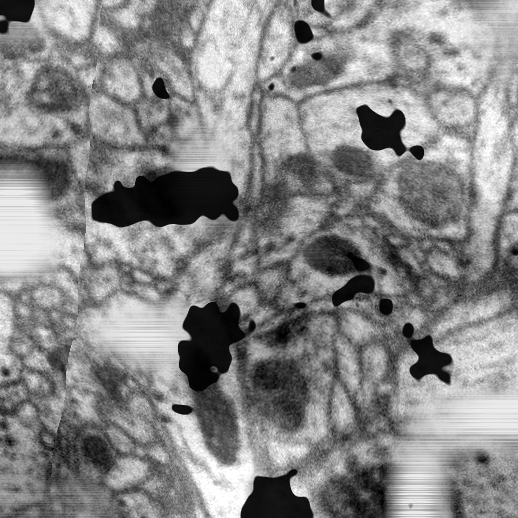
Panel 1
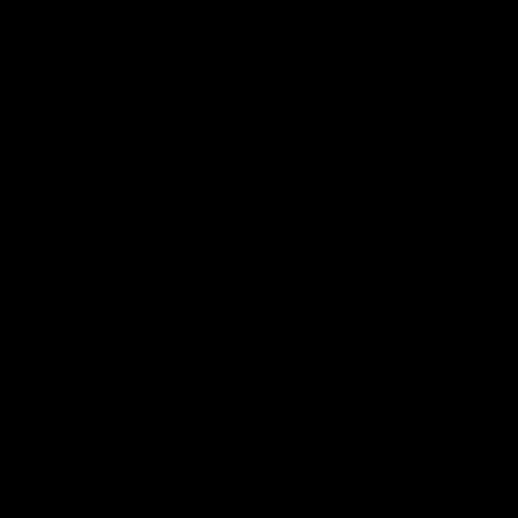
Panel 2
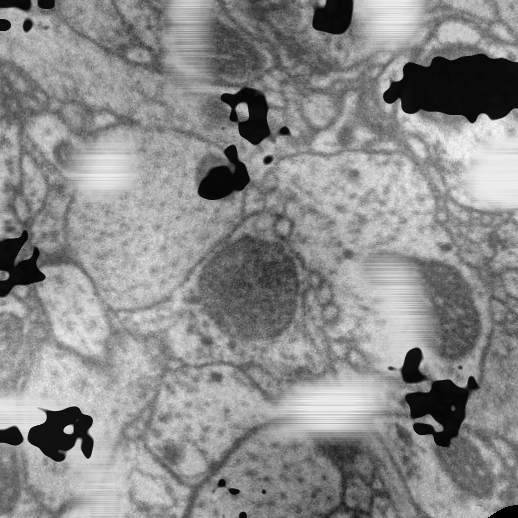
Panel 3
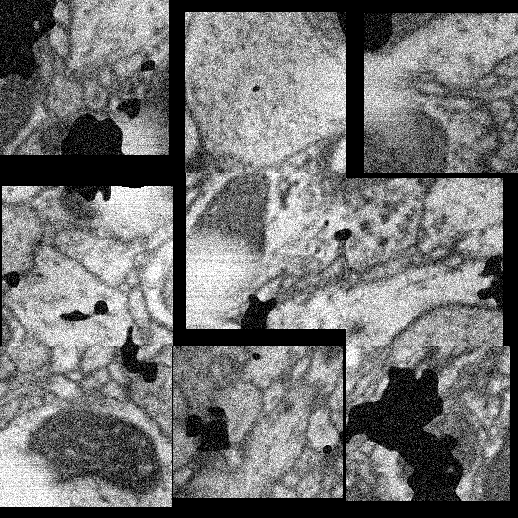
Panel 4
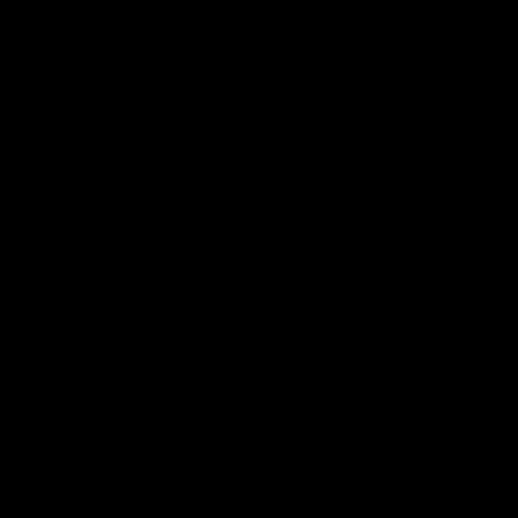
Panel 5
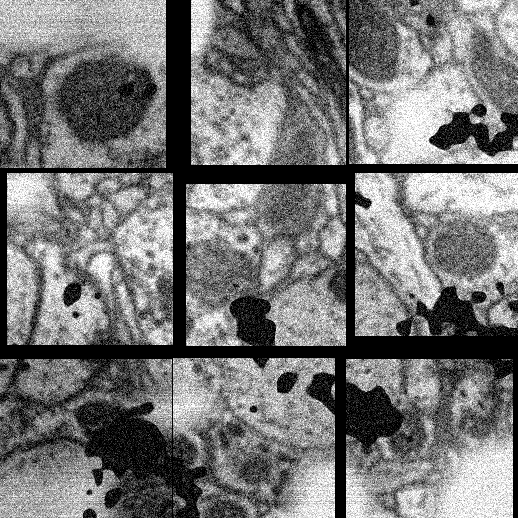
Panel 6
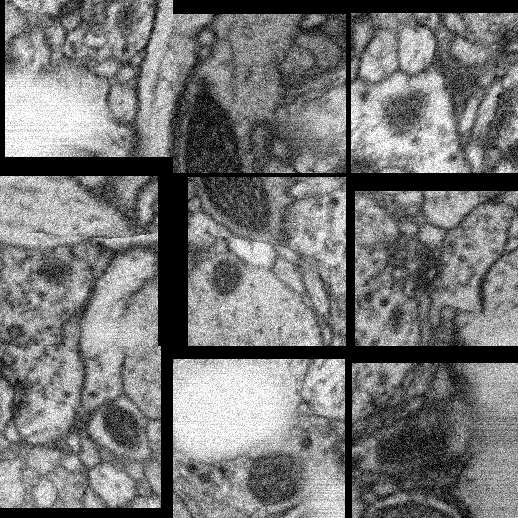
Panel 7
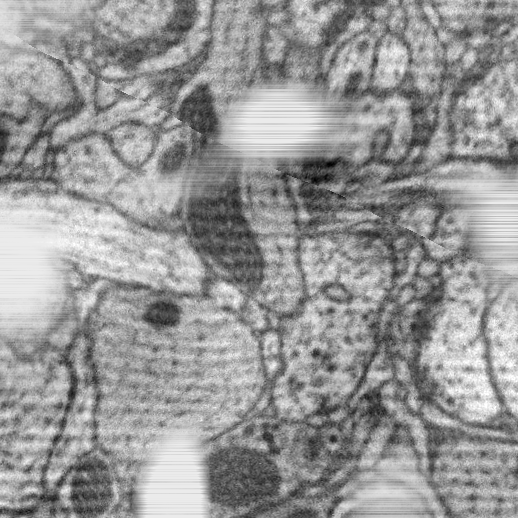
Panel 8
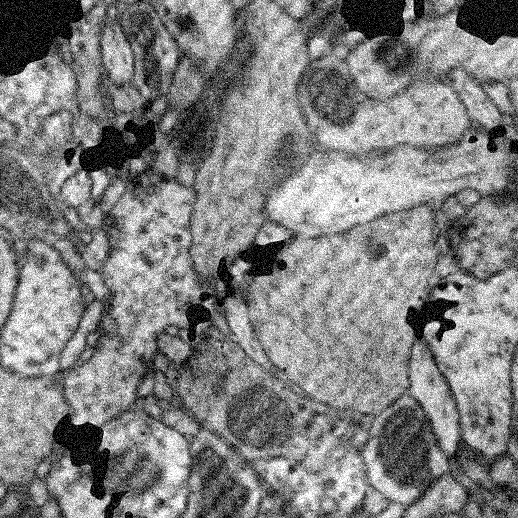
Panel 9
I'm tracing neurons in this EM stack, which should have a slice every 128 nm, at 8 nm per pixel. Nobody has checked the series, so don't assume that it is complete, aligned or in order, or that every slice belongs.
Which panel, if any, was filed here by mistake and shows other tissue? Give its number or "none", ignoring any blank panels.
1

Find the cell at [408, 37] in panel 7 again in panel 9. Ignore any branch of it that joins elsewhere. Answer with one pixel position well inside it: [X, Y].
[115, 53]

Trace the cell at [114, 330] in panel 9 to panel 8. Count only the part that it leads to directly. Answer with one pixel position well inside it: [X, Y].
[325, 343]

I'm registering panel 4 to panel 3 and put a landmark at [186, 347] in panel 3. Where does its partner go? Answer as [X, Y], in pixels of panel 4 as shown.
[400, 213]

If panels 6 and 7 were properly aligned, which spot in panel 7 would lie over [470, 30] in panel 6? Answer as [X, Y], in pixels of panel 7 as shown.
[32, 10]

